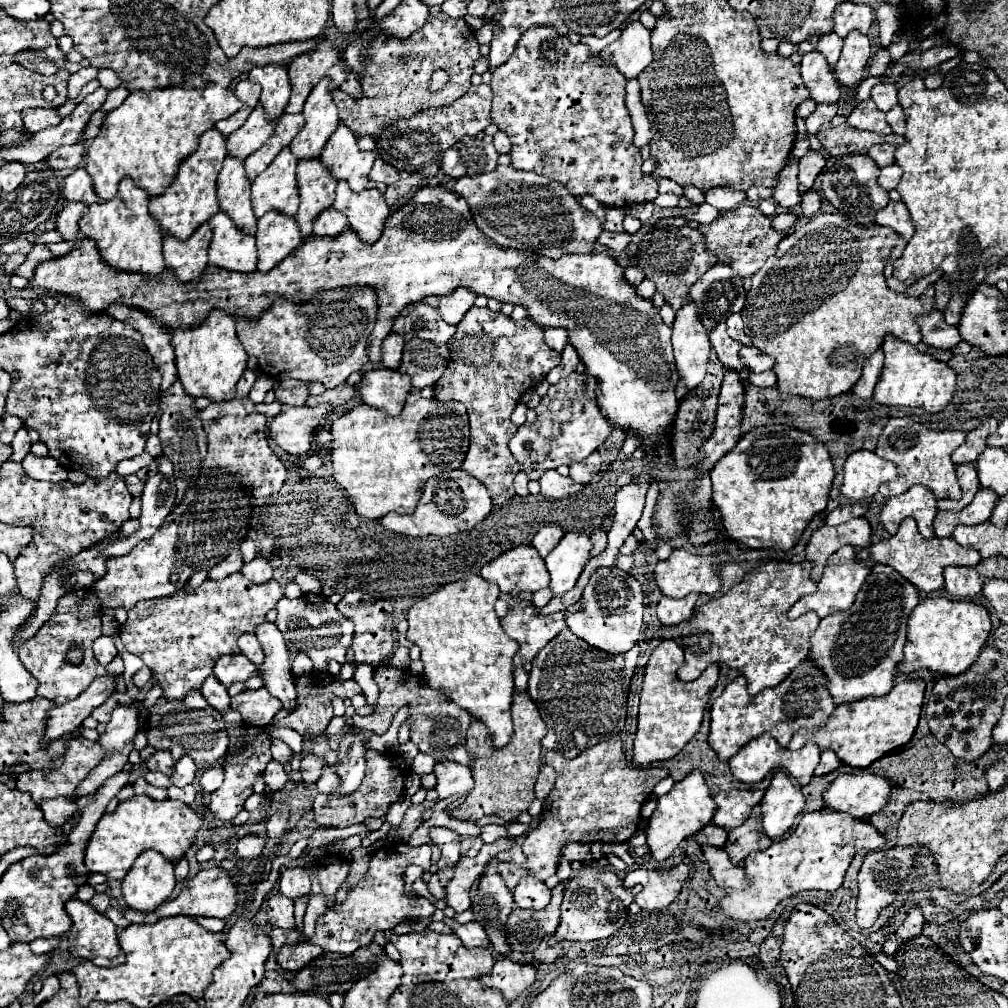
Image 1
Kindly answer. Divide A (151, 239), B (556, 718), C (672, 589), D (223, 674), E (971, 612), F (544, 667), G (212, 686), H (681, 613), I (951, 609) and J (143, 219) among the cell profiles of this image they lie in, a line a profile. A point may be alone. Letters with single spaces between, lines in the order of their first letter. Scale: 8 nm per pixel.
A J
B F
C
D
E I
G
H

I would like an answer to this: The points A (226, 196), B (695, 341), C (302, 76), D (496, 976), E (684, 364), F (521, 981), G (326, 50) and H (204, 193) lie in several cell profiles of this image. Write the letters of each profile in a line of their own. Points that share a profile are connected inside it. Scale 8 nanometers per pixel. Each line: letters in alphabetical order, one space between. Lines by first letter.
A
B E
C G
D F
H

